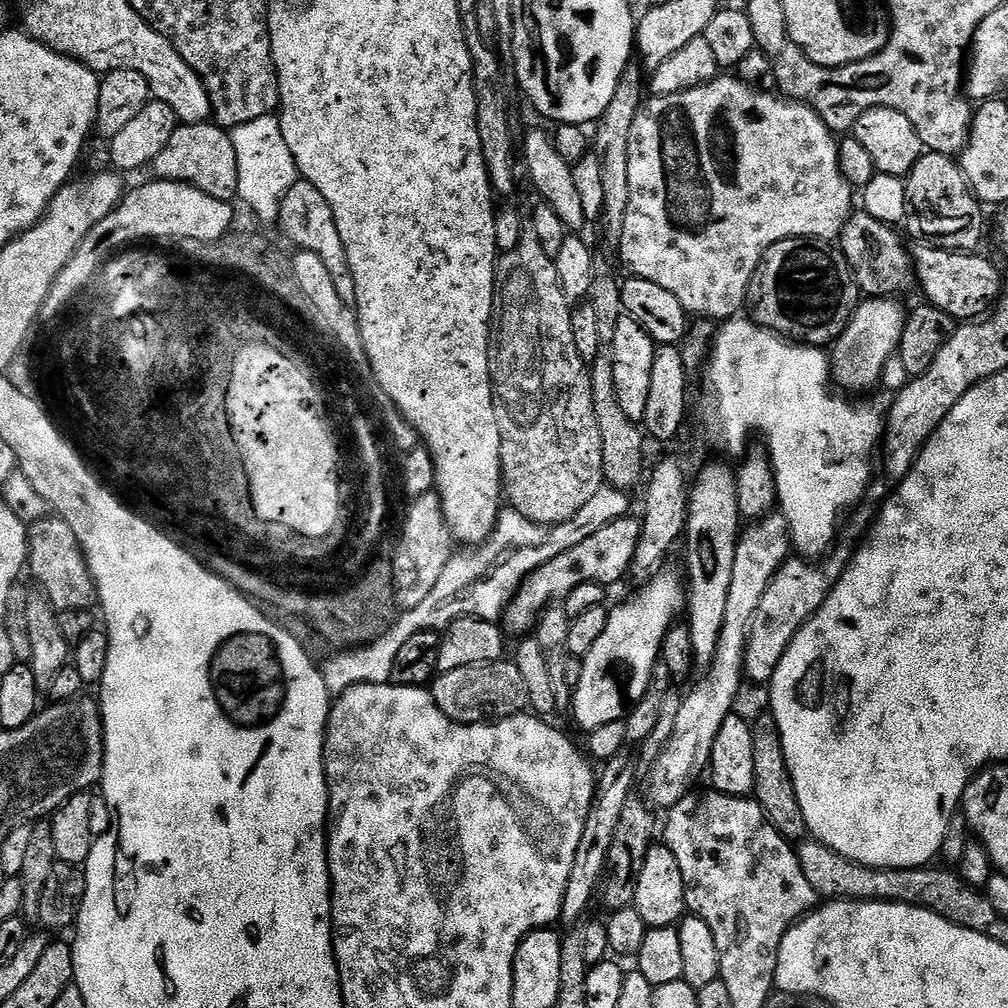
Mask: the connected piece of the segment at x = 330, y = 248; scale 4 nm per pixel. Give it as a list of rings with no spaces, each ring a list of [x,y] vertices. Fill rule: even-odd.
[[[303,178],[297,179],[290,190],[286,190],[286,198],[282,198],[278,225],[297,245],[297,249],[318,254],[322,258],[330,278],[334,278],[334,286],[342,302],[355,305],[356,291],[354,278],[350,274],[350,266],[346,258],[346,250],[342,246],[342,234],[338,234],[338,226],[334,222],[334,210],[330,210],[330,202],[322,198],[322,194],[314,185]]]

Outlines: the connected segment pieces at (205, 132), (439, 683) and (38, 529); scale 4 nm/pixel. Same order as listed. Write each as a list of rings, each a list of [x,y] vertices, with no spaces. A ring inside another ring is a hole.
[[[215,122],[203,124],[180,124],[170,134],[170,142],[162,146],[162,154],[150,165],[155,179],[182,182],[210,194],[210,198],[218,198],[229,202],[239,197],[238,190],[238,158],[234,154],[234,142],[231,135]]]
[[[507,659],[495,660],[492,664],[481,664],[478,668],[463,668],[439,673],[431,681],[430,691],[436,699],[436,705],[454,722],[459,724],[483,724],[505,720],[507,716],[521,715],[528,708],[526,685],[522,683],[522,674],[518,674],[518,666]]]
[[[47,514],[35,521],[28,529],[27,571],[32,571],[36,584],[41,588],[43,599],[47,600],[57,613],[66,610],[89,610],[97,603],[96,584],[88,569],[84,552],[74,530],[62,517]]]

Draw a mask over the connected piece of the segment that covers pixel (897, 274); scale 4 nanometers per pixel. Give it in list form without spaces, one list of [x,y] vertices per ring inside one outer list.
[[[863,210],[853,211],[844,223],[838,247],[865,297],[896,298],[901,295],[899,292],[908,292],[917,283],[909,245],[904,245],[905,237],[900,237],[896,231],[893,225],[878,221]]]

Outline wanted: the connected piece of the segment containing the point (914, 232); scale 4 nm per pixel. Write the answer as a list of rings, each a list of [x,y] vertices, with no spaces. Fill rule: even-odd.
[[[925,151],[904,180],[907,235],[952,252],[976,252],[984,240],[984,212],[953,157]]]

